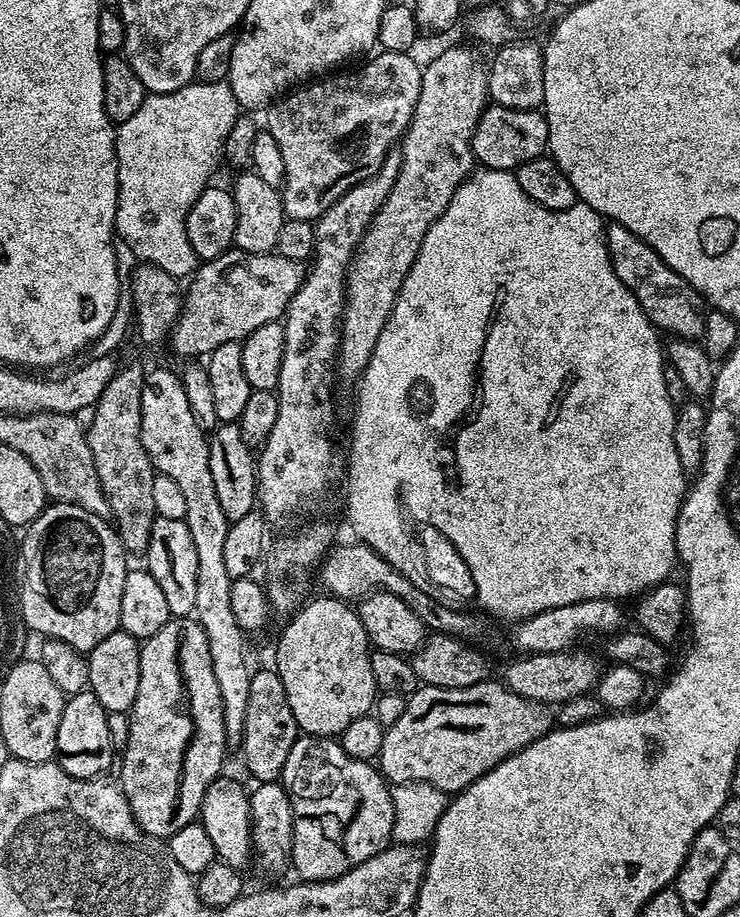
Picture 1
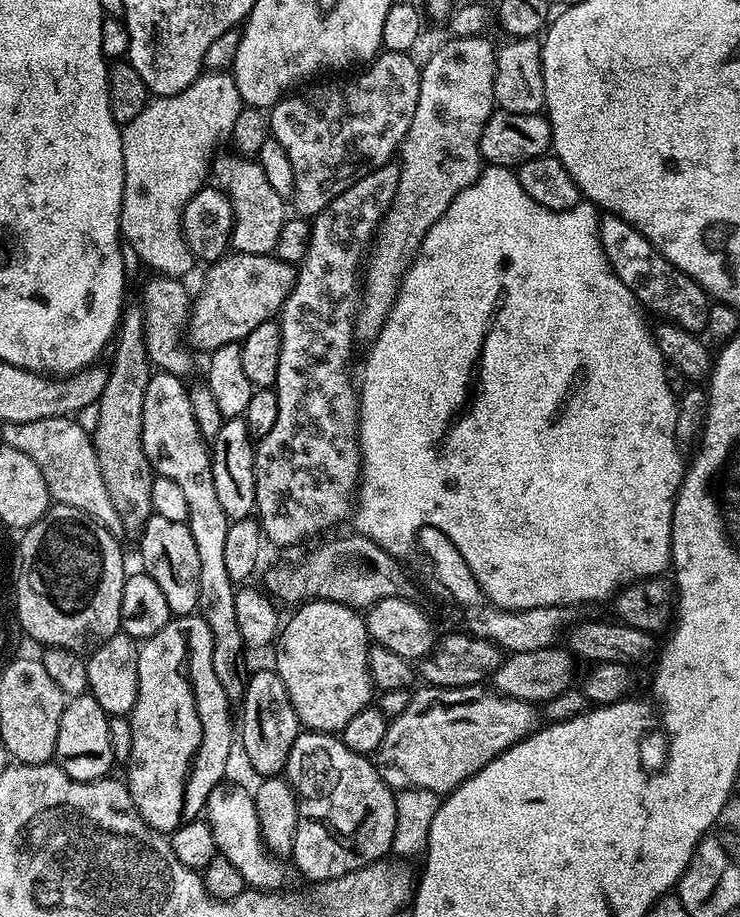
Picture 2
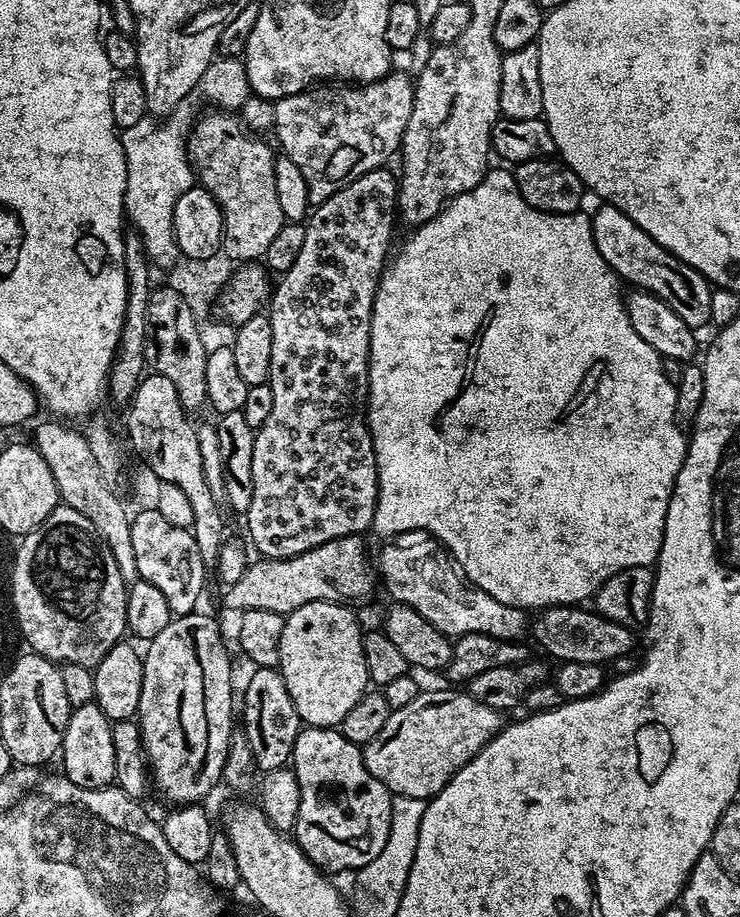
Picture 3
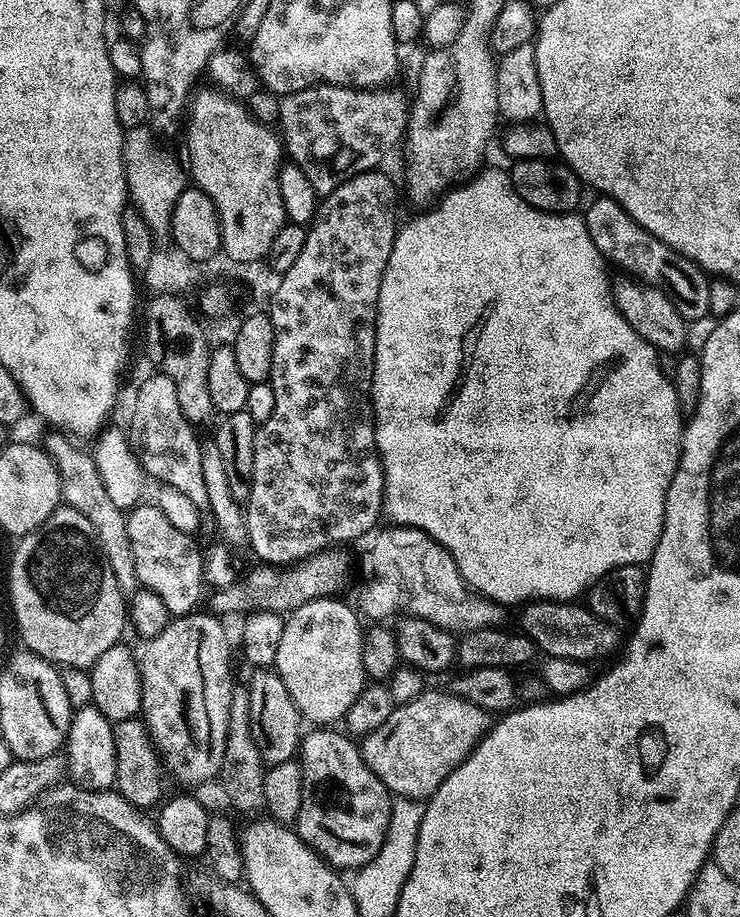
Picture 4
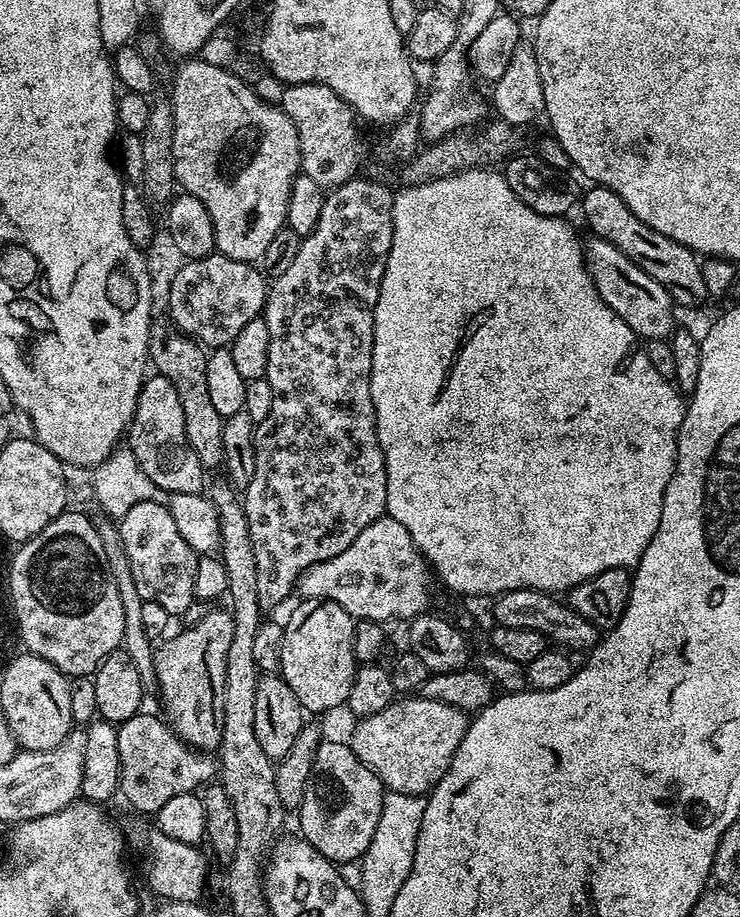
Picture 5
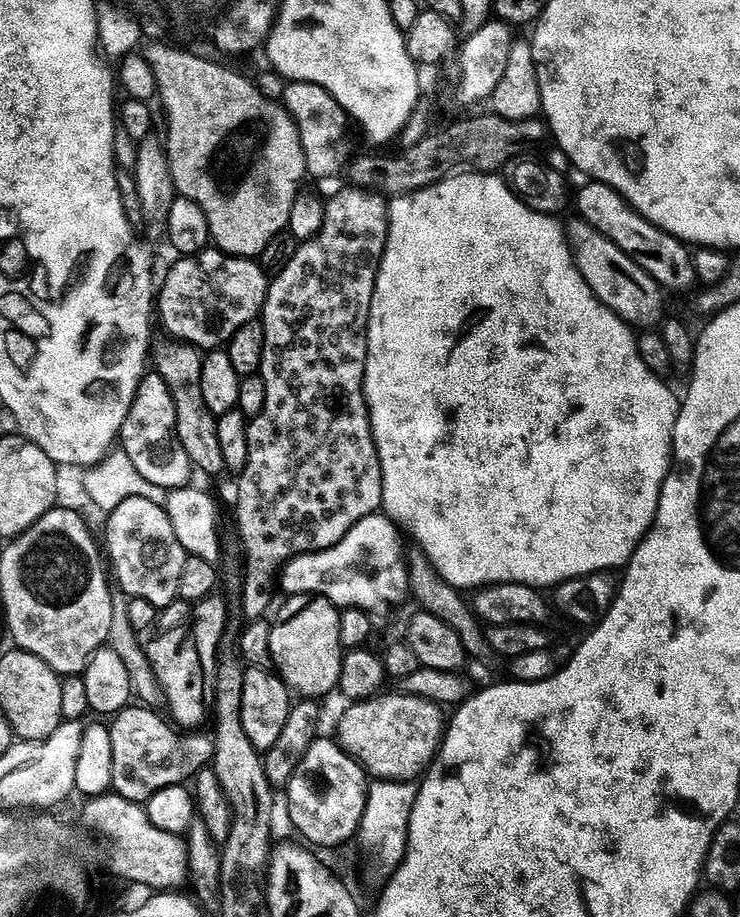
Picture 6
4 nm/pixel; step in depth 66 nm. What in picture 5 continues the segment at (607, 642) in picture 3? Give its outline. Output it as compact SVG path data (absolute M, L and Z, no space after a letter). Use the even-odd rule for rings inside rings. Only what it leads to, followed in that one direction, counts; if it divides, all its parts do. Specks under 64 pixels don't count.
M519 588L499 593L491 604L492 616L499 627L534 630L538 634L542 634L545 641L552 643L553 640L556 643L553 645L564 650L573 648L574 651L583 653L585 650L591 649L598 639L597 625L591 624L589 620L579 616L573 608L568 607L563 599L546 592L539 592L533 588Z

